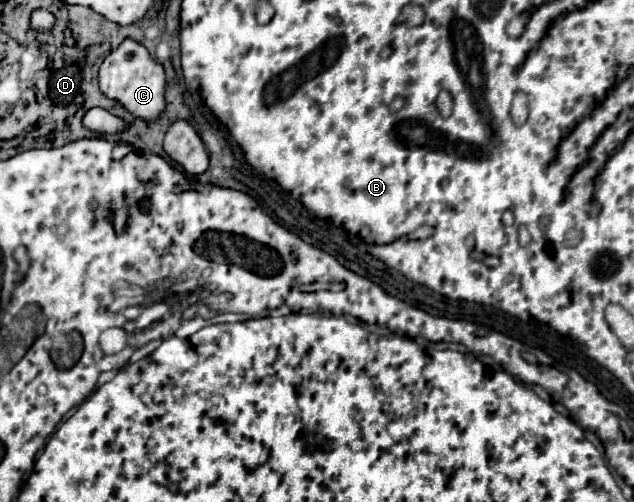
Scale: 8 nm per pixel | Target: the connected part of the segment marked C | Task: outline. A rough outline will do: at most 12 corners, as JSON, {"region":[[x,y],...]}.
{"region":[[125,39],[99,67],[99,87],[135,119],[165,113],[165,71]]}

